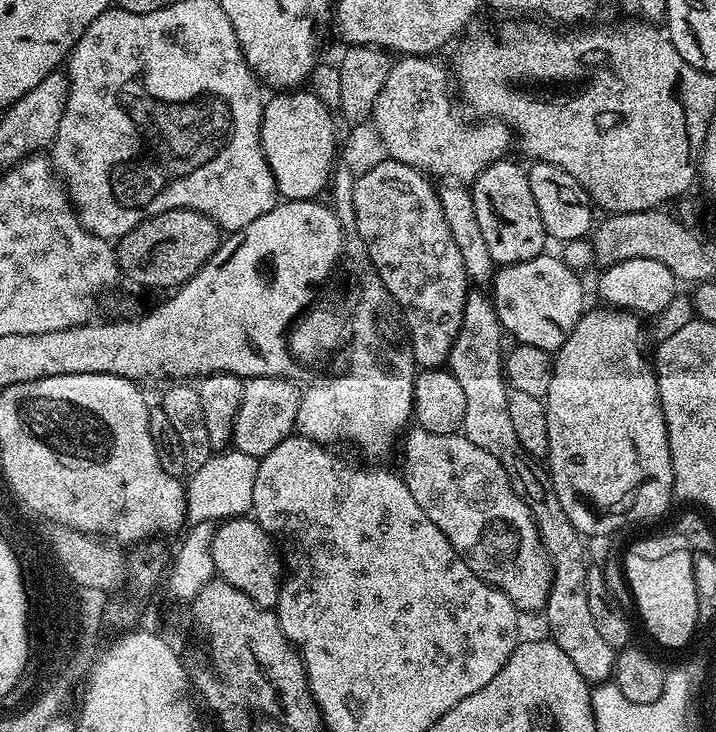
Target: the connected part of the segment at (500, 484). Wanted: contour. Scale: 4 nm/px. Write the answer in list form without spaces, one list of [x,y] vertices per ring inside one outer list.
[[[412,426],[403,440],[402,479],[426,518],[446,534],[474,574],[505,592],[521,613],[539,613],[552,589],[552,566],[530,510],[514,494],[498,458],[474,446],[463,434],[430,434],[430,430]]]

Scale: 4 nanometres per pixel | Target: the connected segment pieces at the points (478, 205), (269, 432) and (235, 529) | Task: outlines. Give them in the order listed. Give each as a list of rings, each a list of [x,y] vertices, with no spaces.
[[[512,158],[495,160],[489,168],[484,168],[479,178],[471,181],[470,191],[479,229],[490,250],[493,265],[526,262],[545,251],[546,233],[542,226],[542,214],[538,214],[534,194],[530,194],[527,171],[519,168]]]
[[[275,376],[249,377],[245,381],[242,402],[232,427],[232,444],[240,453],[263,459],[270,450],[280,445],[296,428],[298,406],[302,392],[291,380]]]
[[[228,518],[217,527],[212,539],[212,561],[216,576],[230,582],[246,598],[262,608],[275,609],[280,602],[282,556],[272,535],[254,518]]]

